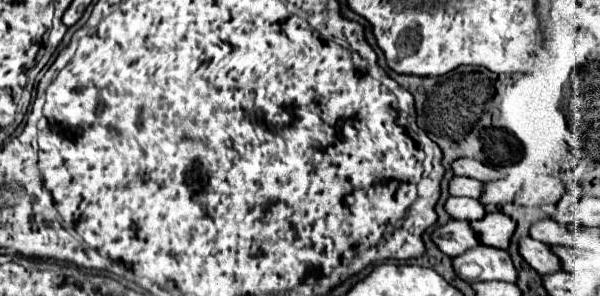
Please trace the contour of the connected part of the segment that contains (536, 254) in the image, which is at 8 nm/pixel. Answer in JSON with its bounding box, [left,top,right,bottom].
[519,237,561,275]

